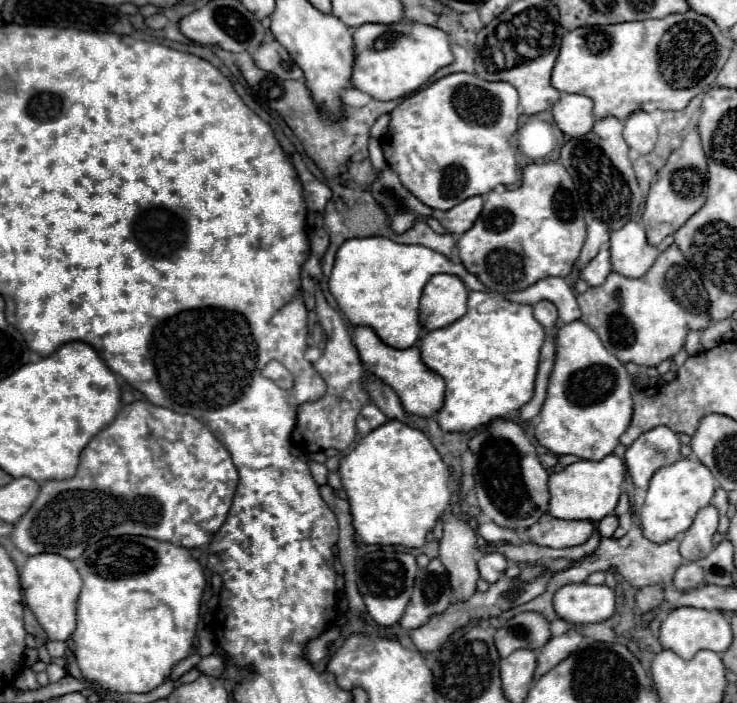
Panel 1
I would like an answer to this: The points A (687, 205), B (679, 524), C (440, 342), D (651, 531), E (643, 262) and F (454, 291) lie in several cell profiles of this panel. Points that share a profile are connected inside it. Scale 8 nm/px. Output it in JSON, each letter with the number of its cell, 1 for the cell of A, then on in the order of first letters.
{"A":1,"B":2,"C":3,"D":2,"E":4,"F":5}

